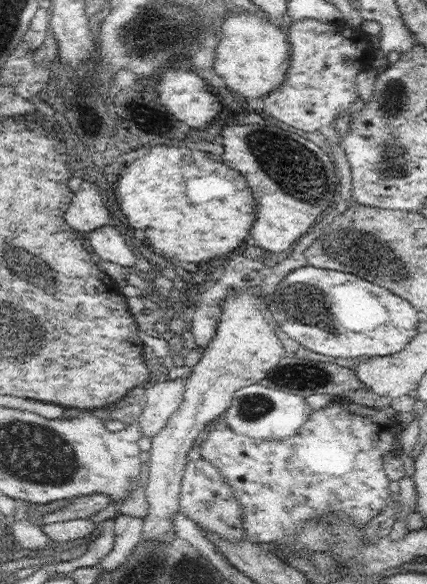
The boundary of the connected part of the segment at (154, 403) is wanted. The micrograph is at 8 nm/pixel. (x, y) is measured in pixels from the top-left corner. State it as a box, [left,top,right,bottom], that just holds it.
[138,377,186,436]

